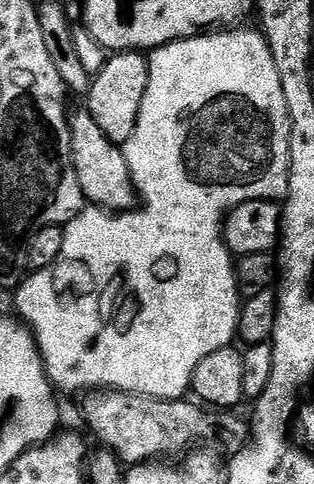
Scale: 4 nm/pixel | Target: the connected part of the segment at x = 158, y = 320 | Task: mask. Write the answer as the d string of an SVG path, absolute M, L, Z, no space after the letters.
M229 28L224 32L206 32L198 34L195 38L182 38L181 41L161 46L148 55L147 96L143 96L143 108L139 108L135 132L131 140L123 144L127 168L131 172L133 185L136 186L143 205L116 216L100 208L82 210L64 227L63 252L59 252L59 260L47 268L32 271L21 285L16 287L16 313L20 321L33 331L37 347L41 349L41 361L45 363L45 371L49 373L49 381L58 391L122 390L128 394L142 394L148 398L184 399L193 385L195 368L199 368L199 364L207 360L211 352L219 352L237 338L237 322L241 318L243 299L241 291L237 288L236 265L232 261L217 262L219 235L225 229L226 218L239 204L260 198L281 200L289 193L289 113L287 100L283 98L279 68L271 56L264 33L257 28L241 29Z

